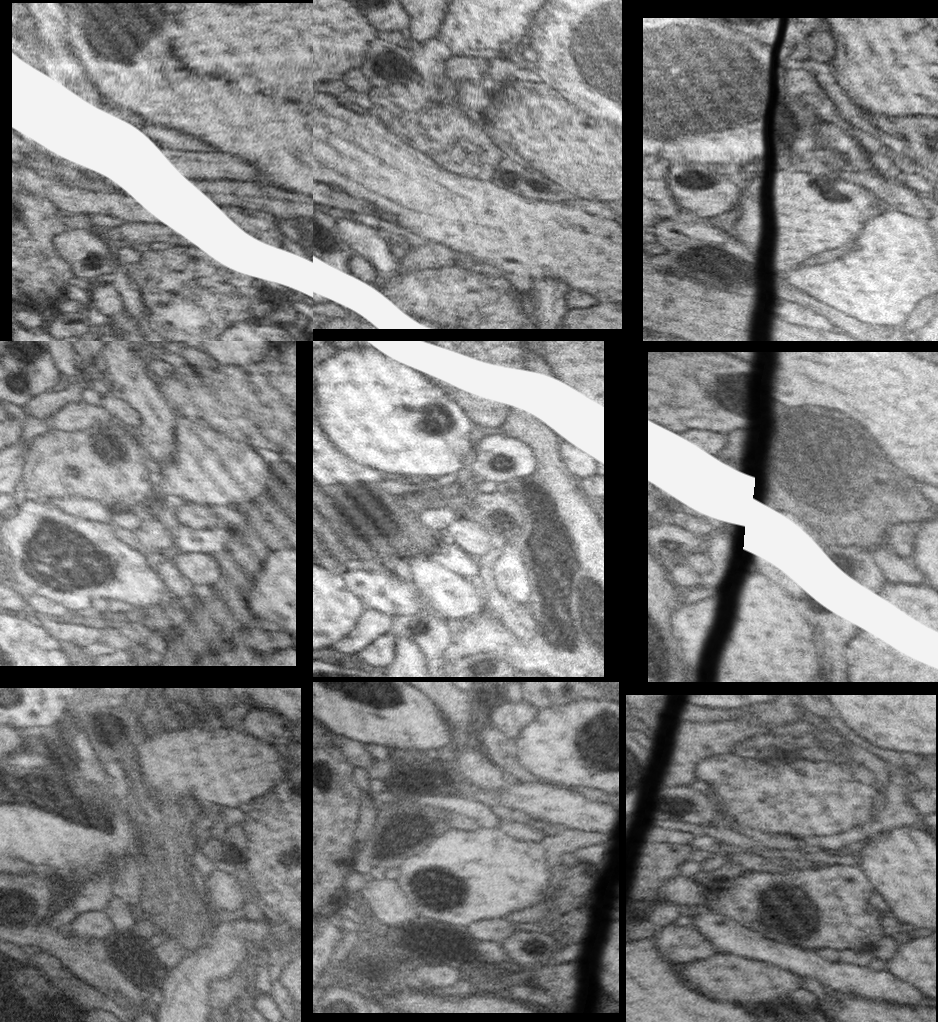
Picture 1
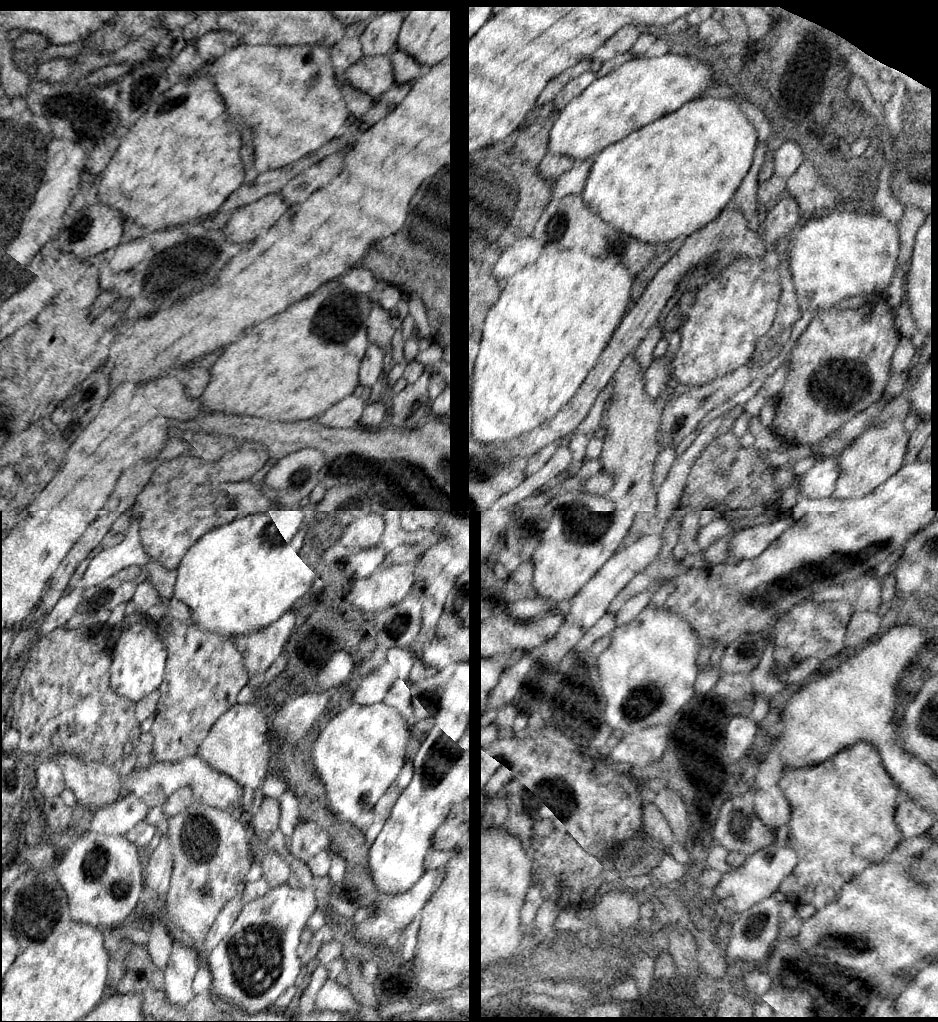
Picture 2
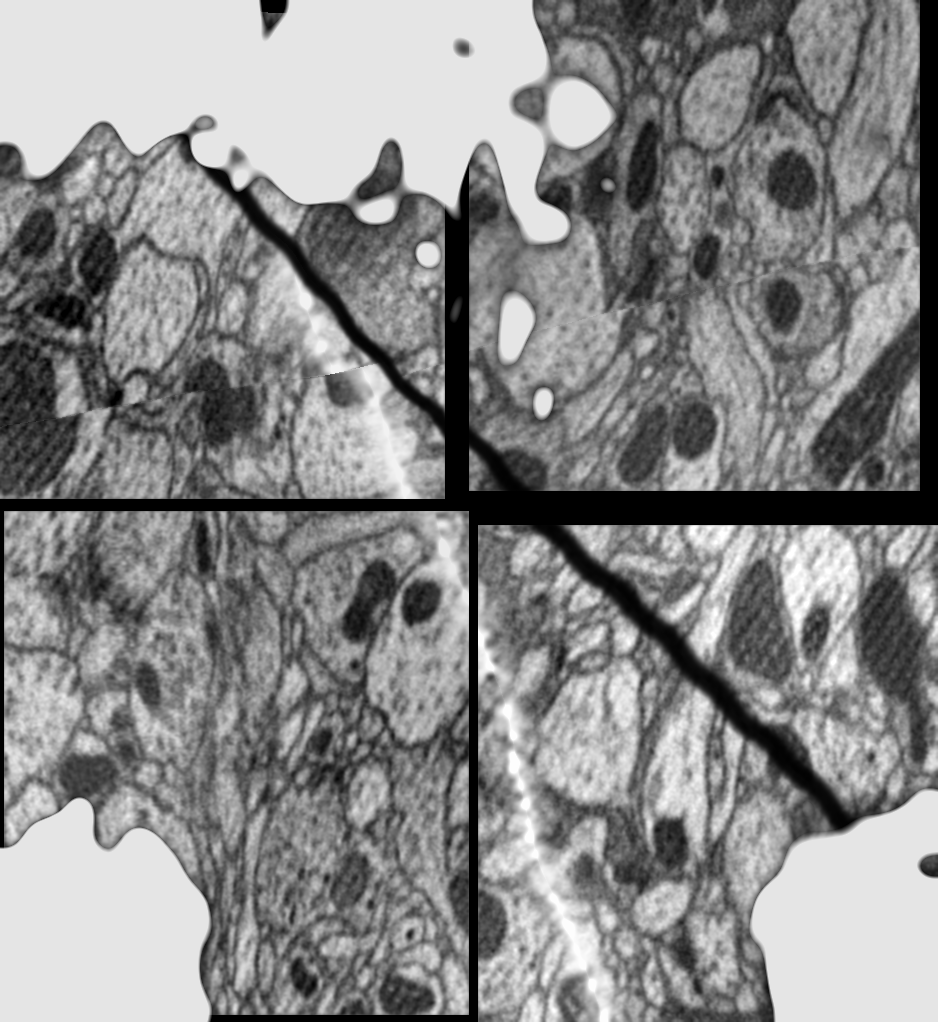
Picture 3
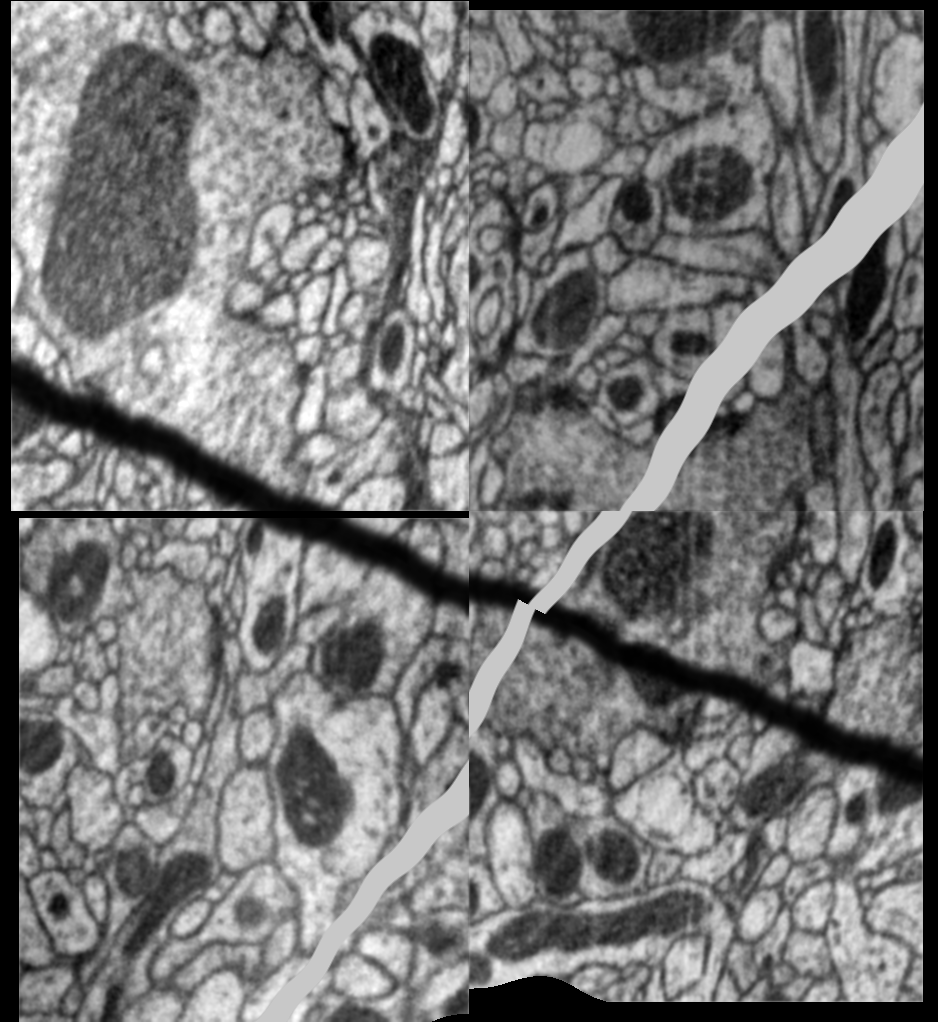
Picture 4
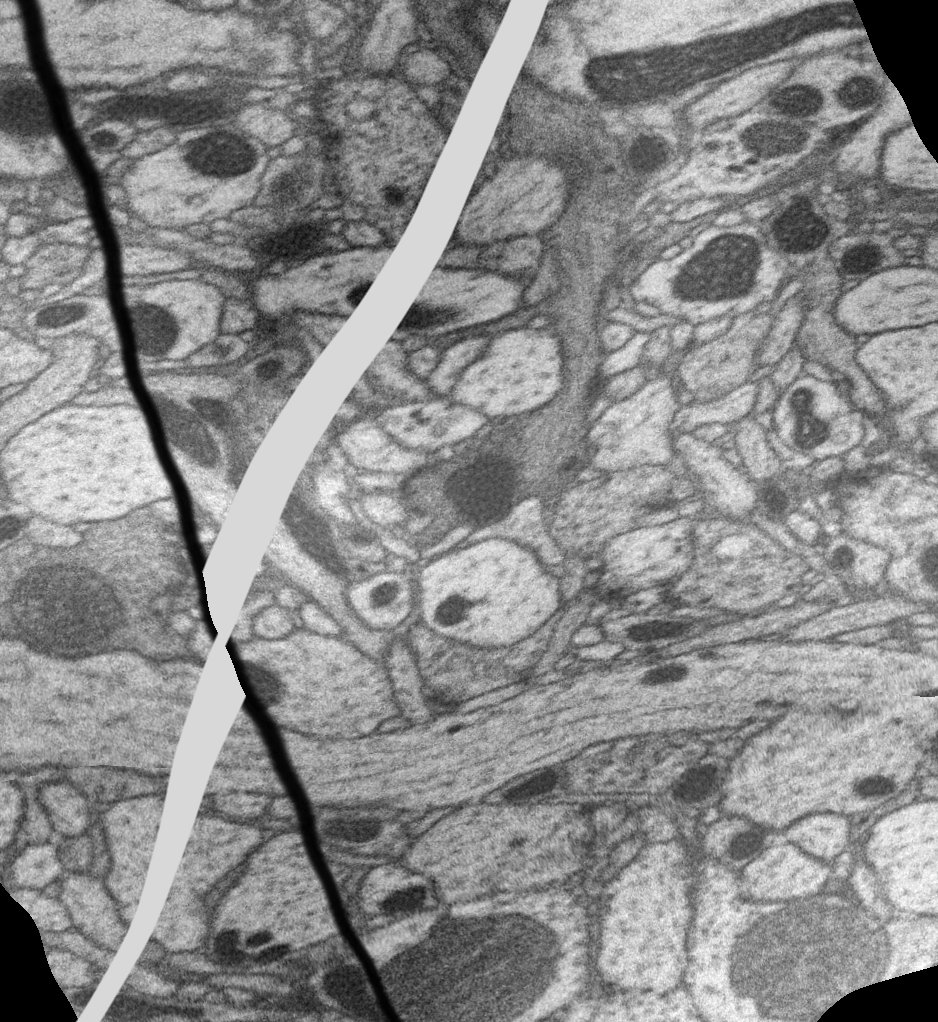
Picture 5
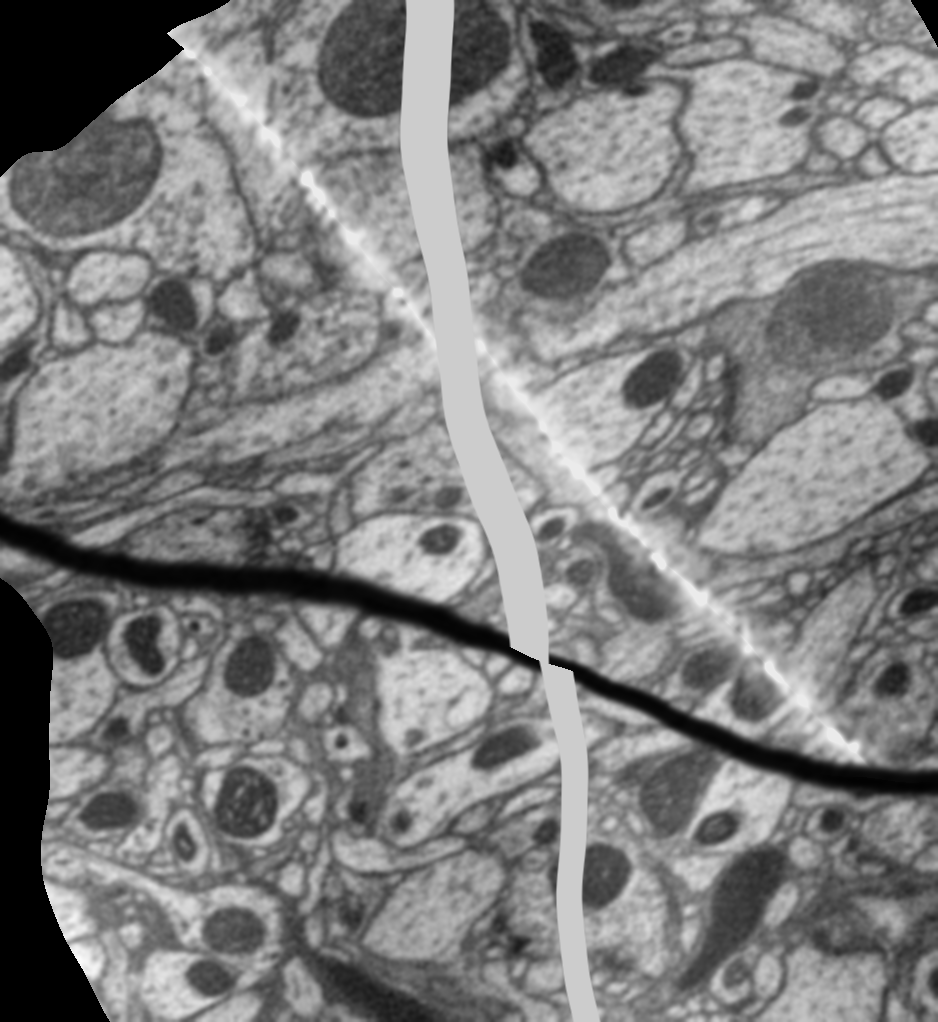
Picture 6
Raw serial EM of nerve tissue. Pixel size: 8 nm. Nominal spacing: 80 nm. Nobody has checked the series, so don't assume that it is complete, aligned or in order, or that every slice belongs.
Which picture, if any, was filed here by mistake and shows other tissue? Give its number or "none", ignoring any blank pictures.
4

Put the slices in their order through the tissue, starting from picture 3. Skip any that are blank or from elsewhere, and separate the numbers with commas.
3, 6, 2, 1, 5

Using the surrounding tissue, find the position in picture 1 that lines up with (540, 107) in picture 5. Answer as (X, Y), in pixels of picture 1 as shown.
(176, 826)

